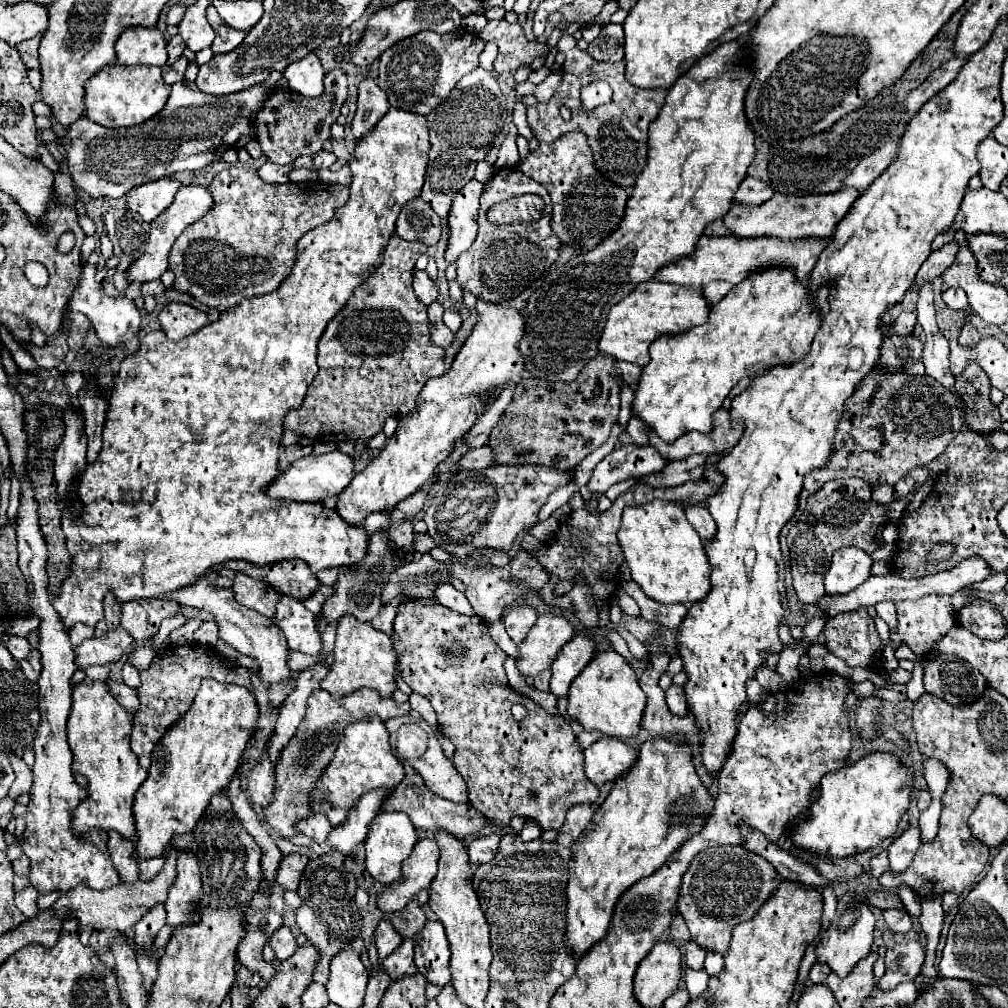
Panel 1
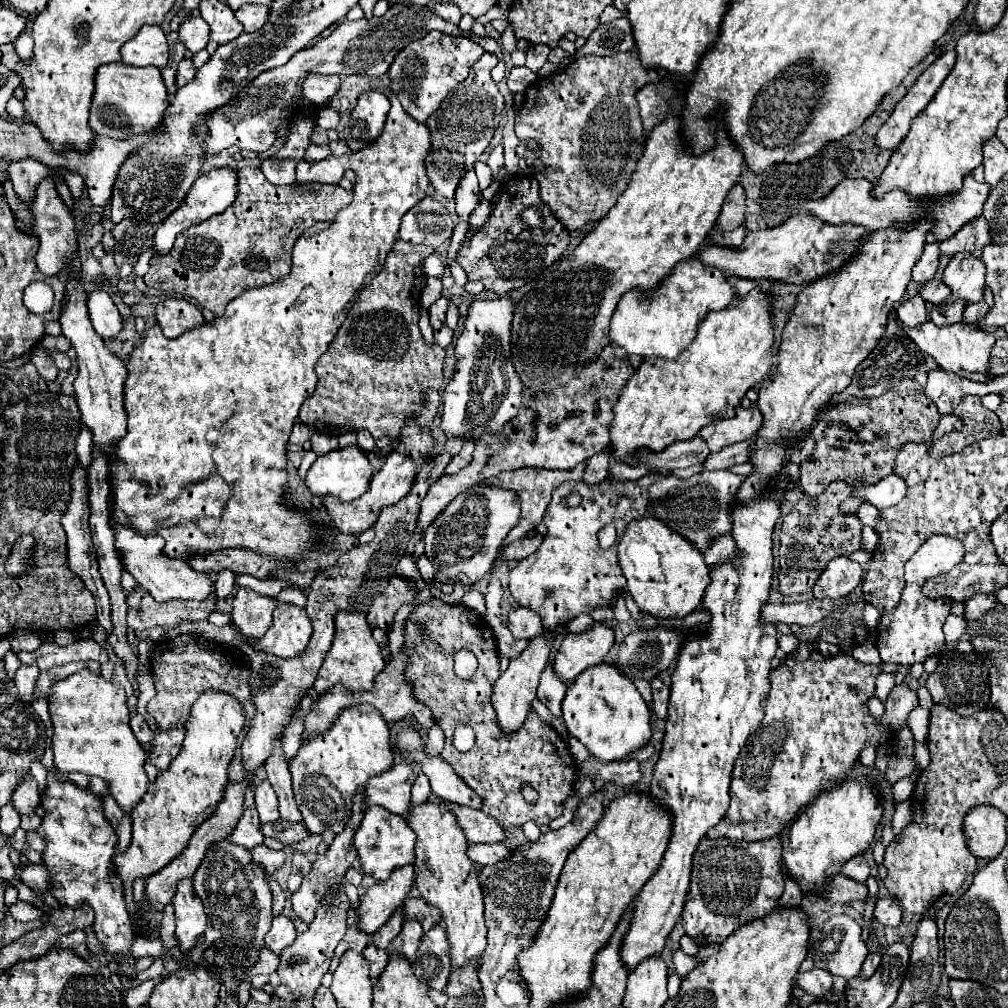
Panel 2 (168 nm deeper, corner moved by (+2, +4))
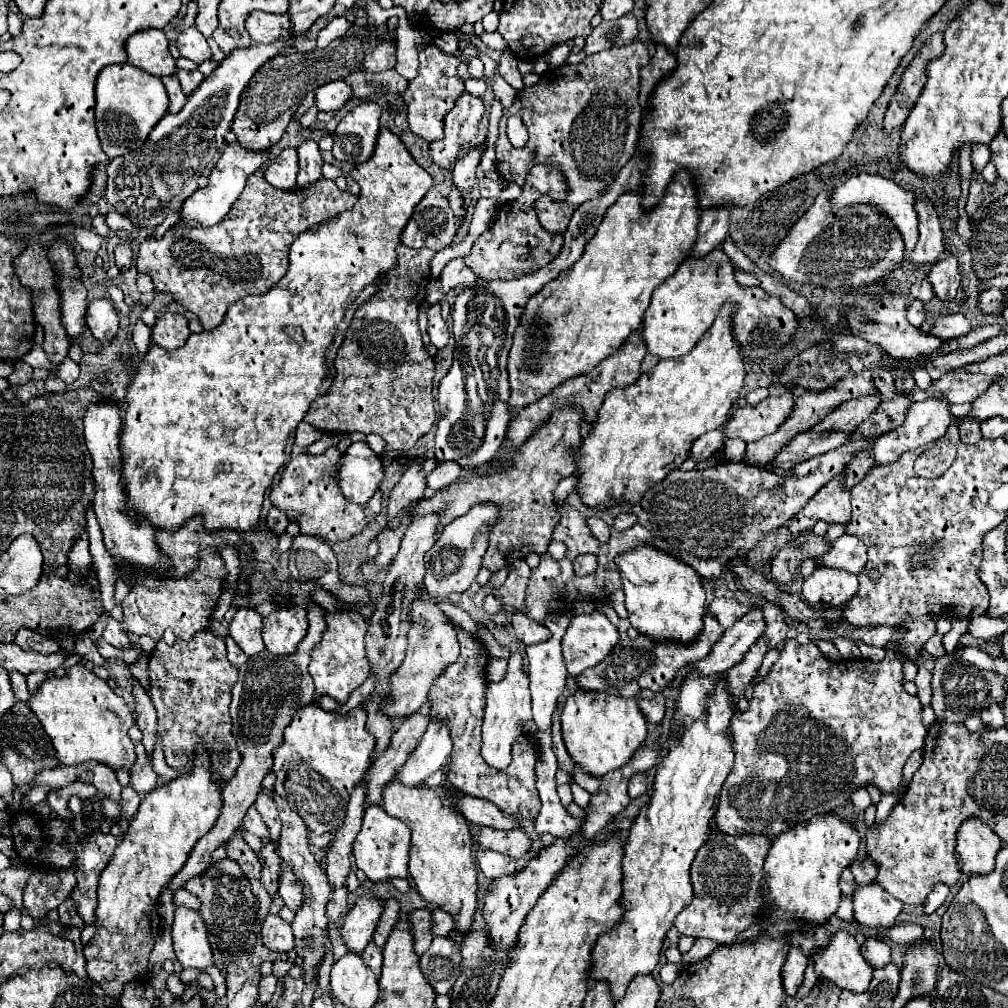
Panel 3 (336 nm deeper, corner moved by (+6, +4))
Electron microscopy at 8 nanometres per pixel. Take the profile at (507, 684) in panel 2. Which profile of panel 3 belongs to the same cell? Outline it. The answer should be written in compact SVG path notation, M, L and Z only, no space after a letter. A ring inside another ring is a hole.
M512 653L508 659L508 673L500 683L488 683L486 687L486 709L484 709L484 723L482 723L482 757L484 761L502 771L512 761L512 745L522 735L522 727L526 721L532 719L532 699L528 691L528 675L522 671L522 653Z

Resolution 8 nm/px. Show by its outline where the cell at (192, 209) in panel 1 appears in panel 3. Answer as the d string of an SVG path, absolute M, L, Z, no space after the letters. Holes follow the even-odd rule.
M230 143L226 145L226 149L222 151L222 157L218 159L216 167L212 169L210 177L208 177L208 185L204 189L198 189L196 193L192 193L184 205L182 205L182 217L180 221L184 221L186 225L216 225L220 223L220 219L224 219L232 207L232 203L240 197L240 193L244 191L244 185L248 181L248 177L252 173L256 173L266 161L268 161L270 151L248 151L244 147L240 147L240 143Z

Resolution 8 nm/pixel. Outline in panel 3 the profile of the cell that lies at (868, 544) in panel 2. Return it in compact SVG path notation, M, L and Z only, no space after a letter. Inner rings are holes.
M844 533L830 545L830 551L816 557L816 565L830 567L830 569L842 569L842 571L850 571L850 573L860 573L866 565L866 547L854 535Z

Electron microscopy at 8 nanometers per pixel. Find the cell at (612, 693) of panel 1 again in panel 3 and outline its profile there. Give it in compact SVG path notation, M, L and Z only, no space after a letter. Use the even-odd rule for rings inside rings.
M576 691L568 697L562 715L562 739L572 761L588 775L602 779L608 771L620 769L646 741L646 717L634 699L620 699L608 693Z

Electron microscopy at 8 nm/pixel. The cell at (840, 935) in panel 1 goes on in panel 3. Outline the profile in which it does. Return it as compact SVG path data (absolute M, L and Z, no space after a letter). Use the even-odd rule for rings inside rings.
M846 931L832 935L832 941L824 953L818 955L814 951L814 963L818 977L826 977L838 987L854 993L864 993L872 981L874 969L860 955L860 945L856 939Z

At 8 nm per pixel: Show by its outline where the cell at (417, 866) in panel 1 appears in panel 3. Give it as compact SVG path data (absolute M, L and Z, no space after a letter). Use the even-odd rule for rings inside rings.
M364 895L356 901L356 905L346 913L344 925L340 929L342 941L348 953L362 955L366 945L372 939L372 933L382 915L382 901L370 895Z

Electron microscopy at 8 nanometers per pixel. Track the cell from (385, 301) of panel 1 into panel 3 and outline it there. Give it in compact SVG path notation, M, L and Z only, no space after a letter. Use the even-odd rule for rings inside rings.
M398 245L398 267L394 267L388 277L382 281L380 291L368 299L362 307L358 307L354 321L346 333L344 345L336 357L336 379L330 391L324 397L318 397L312 403L308 415L304 417L306 423L314 425L324 433L376 433L380 435L388 449L394 451L408 451L416 445L416 441L426 435L434 421L434 359L426 351L420 331L418 331L418 307L426 299L426 285L430 281L430 261L434 251L430 249L410 249L406 245Z

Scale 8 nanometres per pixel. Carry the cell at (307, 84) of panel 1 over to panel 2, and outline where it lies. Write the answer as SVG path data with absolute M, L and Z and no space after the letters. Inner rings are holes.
M306 75L302 95L304 99L320 107L334 97L334 93L338 91L338 85L340 85L338 75Z

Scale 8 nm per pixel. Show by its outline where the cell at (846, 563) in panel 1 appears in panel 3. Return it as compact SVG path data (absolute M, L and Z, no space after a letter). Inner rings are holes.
M820 569L814 571L810 577L804 579L802 595L810 605L830 605L840 607L848 603L858 591L858 579L856 575L848 571L836 571L836 569Z

